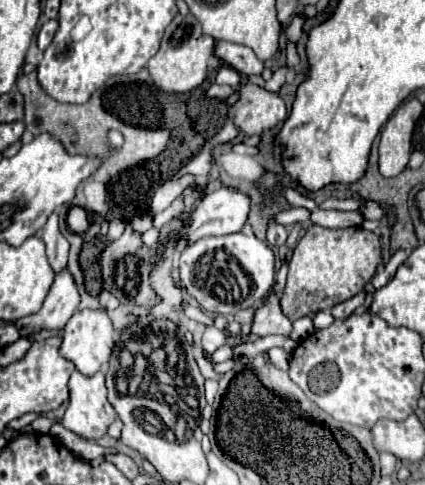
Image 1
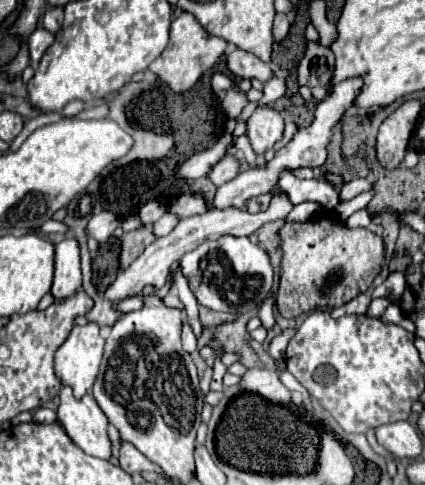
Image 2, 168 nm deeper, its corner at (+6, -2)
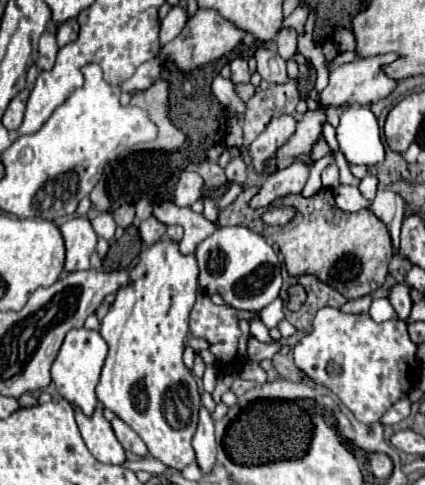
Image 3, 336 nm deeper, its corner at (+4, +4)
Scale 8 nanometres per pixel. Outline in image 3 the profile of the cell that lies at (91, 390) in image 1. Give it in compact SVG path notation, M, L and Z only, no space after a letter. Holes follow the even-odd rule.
M97 408L91 418L87 418L85 414L79 414L79 410L75 410L75 418L77 418L77 426L81 430L81 436L89 448L89 452L99 462L123 464L127 460L125 448L115 438L115 432L111 430L111 424L103 418L101 408Z

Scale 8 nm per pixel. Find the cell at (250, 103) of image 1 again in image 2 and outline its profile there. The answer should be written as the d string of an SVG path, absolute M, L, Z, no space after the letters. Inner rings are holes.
M257 106L247 120L247 138L257 152L263 156L283 136L283 116L279 110L269 106Z

